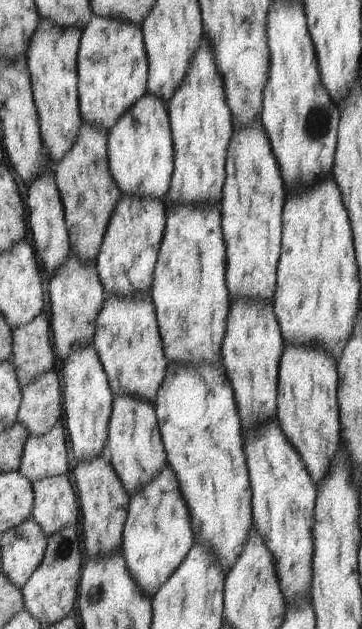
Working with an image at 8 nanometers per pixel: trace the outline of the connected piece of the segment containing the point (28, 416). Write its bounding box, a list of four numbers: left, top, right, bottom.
[18,369,65,437]

